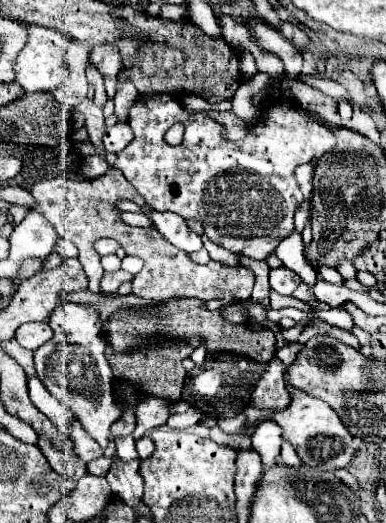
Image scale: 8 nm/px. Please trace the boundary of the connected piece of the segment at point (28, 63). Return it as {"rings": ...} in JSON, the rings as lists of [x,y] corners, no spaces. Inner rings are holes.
{"rings":[[[30,26],[30,38],[16,58],[16,82],[26,92],[54,92],[58,86],[64,84],[64,80],[68,76],[64,54],[66,54],[66,48],[70,42],[72,42],[72,38],[58,30]]]}

